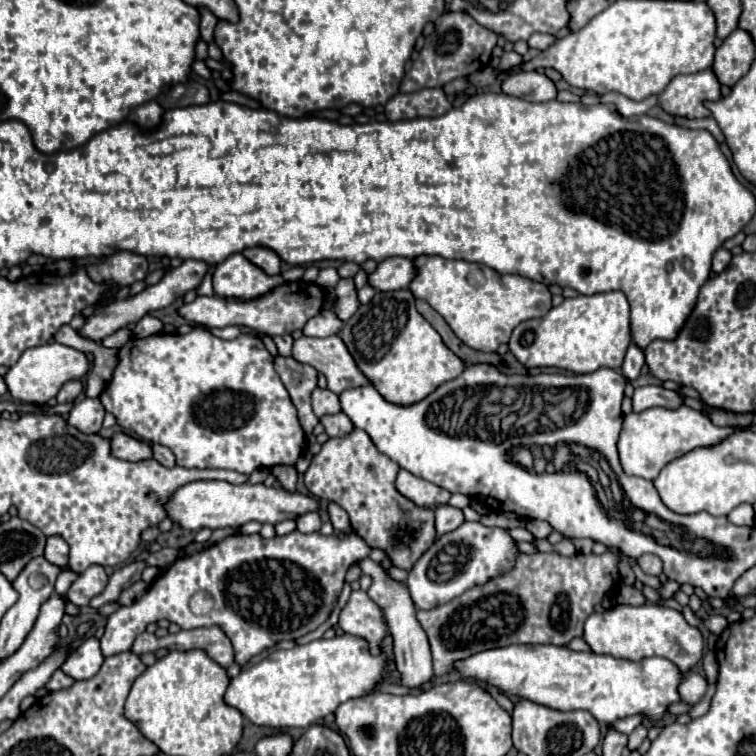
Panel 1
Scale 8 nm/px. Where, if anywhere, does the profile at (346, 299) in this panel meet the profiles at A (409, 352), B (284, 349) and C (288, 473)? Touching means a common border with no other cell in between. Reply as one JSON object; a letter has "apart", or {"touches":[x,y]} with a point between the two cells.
{"A":{"touches":[352,315]},"B":"apart","C":"apart"}

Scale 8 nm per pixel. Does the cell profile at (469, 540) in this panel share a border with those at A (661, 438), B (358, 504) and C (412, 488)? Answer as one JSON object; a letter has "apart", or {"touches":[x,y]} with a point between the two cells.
{"A":"apart","B":{"touches":[420,557]},"C":"apart"}

